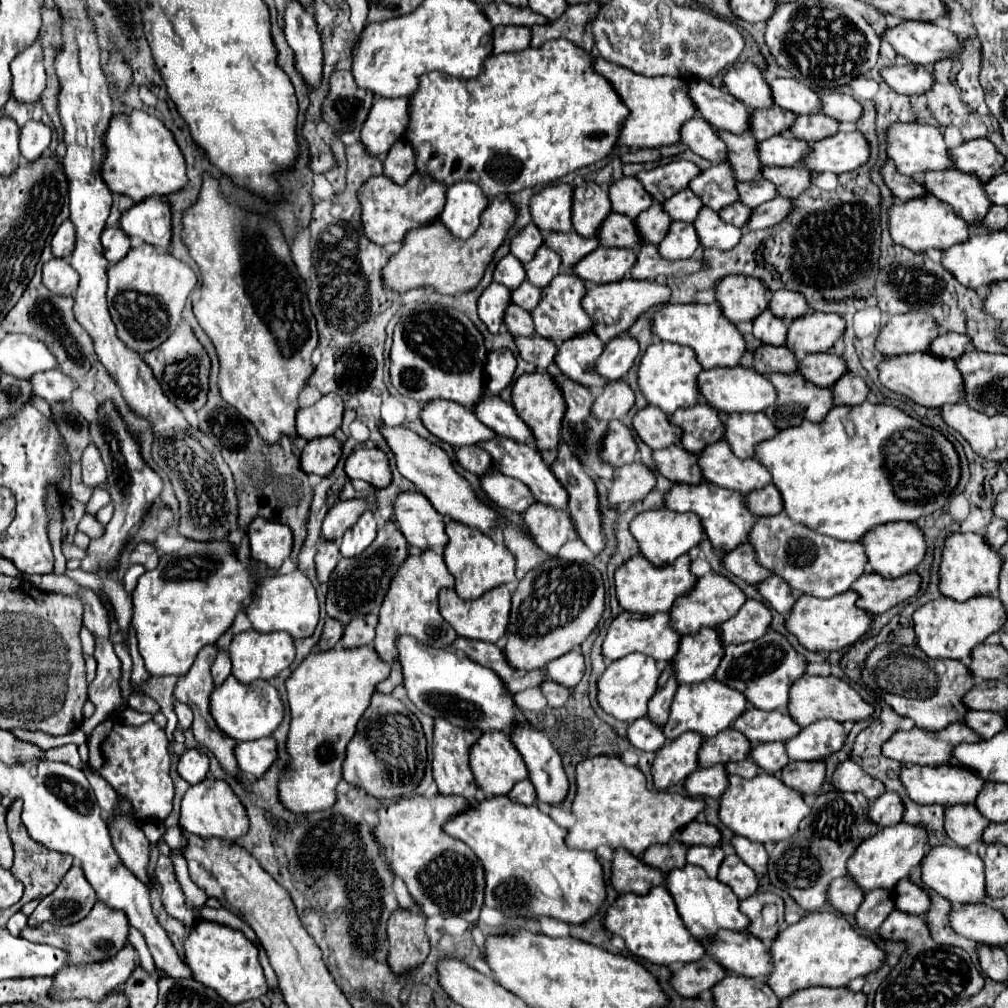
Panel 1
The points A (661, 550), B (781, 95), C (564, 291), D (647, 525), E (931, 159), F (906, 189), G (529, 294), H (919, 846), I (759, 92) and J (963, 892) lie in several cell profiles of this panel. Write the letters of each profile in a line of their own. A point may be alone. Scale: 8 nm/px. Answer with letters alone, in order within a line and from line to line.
A D
B
C
E
F
G
H
I
J

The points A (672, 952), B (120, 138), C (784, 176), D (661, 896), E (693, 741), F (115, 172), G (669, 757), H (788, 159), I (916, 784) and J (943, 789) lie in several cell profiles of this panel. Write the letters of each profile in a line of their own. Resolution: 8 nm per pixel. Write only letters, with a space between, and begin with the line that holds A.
A D
B F
C
E G
H
I J

